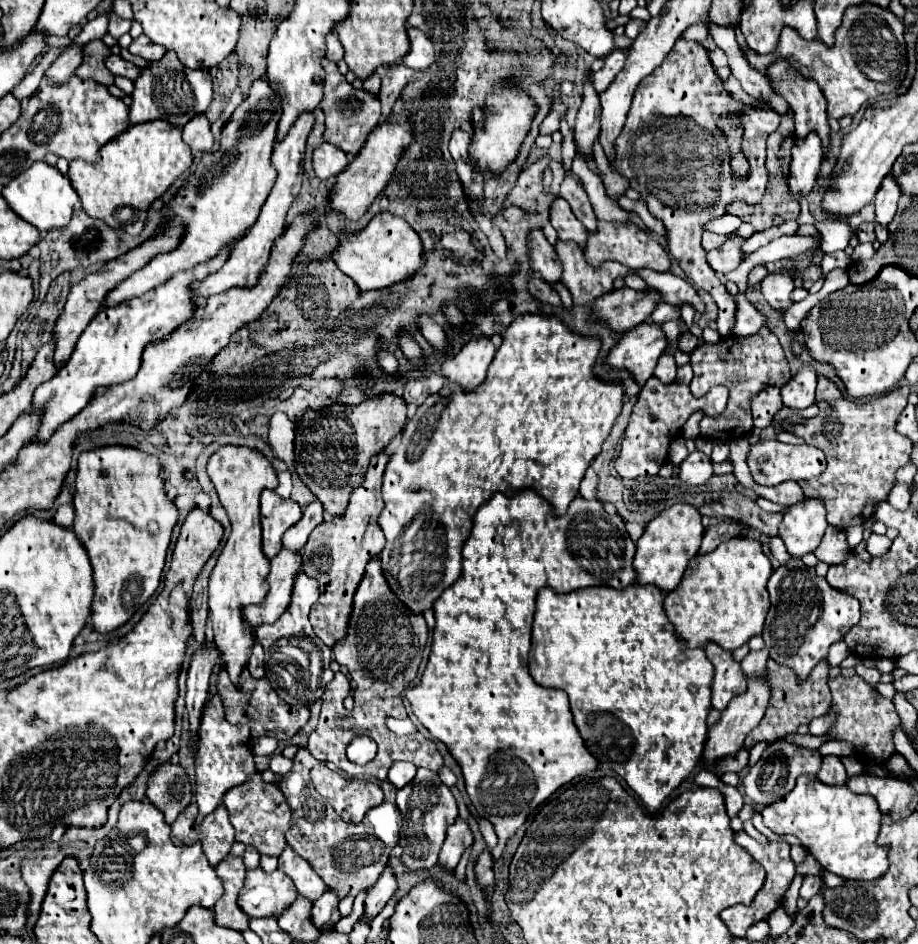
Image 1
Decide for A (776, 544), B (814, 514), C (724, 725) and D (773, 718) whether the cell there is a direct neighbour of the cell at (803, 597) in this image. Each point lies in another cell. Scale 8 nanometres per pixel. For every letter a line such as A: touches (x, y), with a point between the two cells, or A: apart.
A: touches (785, 563)
B: touches (795, 556)
C: touches (767, 652)
D: touches (793, 669)

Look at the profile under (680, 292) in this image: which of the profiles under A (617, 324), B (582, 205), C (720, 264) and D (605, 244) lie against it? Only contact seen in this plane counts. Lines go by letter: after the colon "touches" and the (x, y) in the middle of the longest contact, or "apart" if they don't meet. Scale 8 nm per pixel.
A: touches (658, 292)
B: apart
C: apart
D: touches (650, 269)

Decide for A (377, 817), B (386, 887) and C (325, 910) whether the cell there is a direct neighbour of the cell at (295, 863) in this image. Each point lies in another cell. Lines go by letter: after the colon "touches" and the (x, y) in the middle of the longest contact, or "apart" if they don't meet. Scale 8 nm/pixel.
A: touches (309, 863)
B: apart
C: touches (320, 895)

